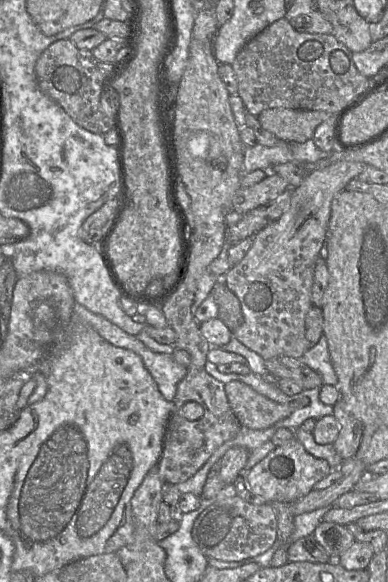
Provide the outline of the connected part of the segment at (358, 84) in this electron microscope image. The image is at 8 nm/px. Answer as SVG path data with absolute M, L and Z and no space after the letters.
M285 17L278 19L246 43L232 63L238 95L254 116L273 108L325 111L335 116L371 81L360 74L352 53L332 33L299 32Z

